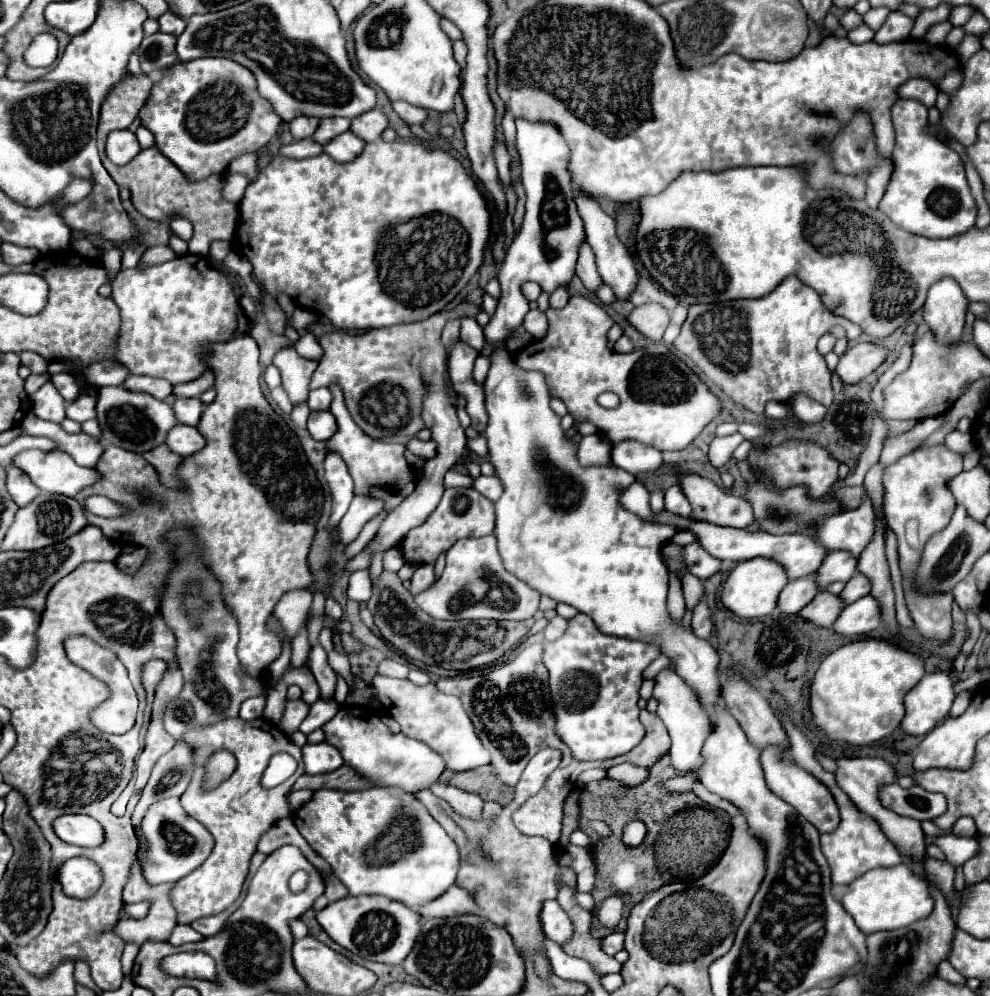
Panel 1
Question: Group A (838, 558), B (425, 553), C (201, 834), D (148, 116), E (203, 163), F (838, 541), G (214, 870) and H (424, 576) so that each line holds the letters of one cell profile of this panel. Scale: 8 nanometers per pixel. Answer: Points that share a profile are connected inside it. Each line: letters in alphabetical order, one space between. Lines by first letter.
A
B
C
D E
F
G
H

